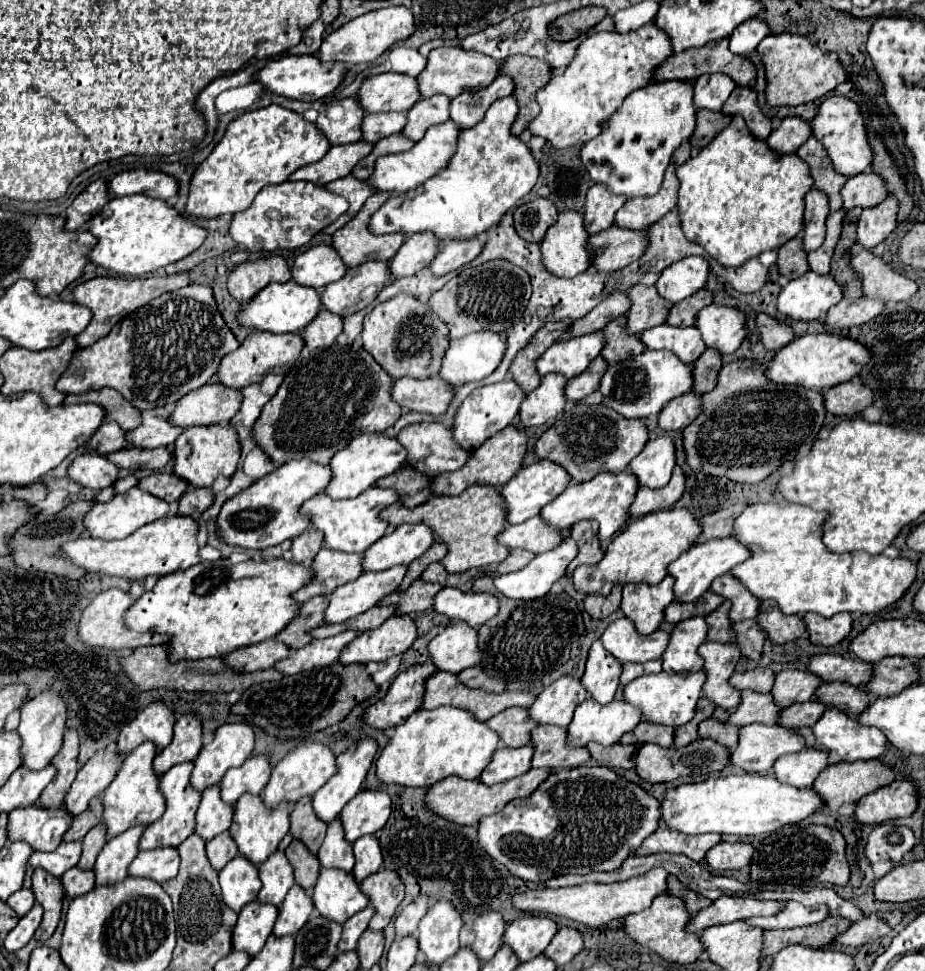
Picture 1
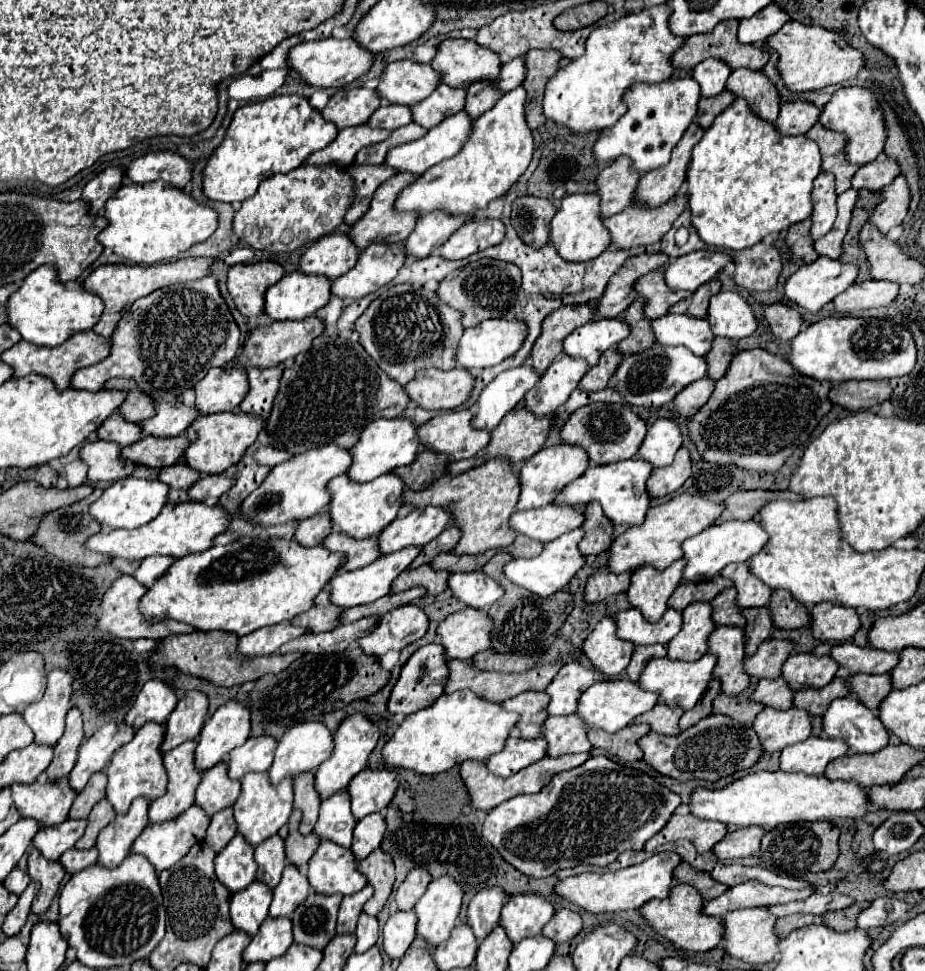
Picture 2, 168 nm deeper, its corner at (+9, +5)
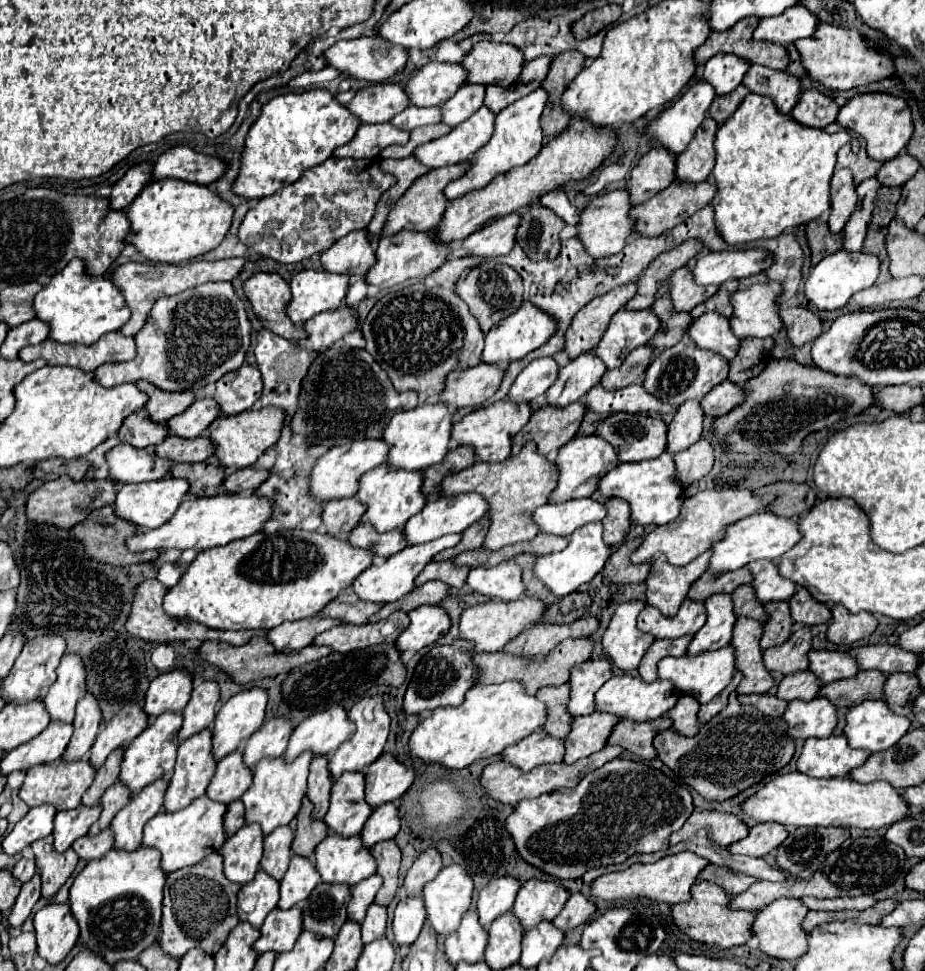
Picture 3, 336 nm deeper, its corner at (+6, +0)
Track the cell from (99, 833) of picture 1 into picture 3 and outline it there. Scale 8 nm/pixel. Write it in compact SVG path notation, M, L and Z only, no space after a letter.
M114 783L114 785L102 795L102 799L100 799L100 803L102 803L102 815L100 815L100 819L92 825L92 829L88 831L88 835L94 837L94 835L98 835L100 831L104 831L104 829L110 825L110 821L114 819L114 815L116 815L122 807L128 805L128 801L130 801L130 795L128 795L126 787L122 787L122 783Z

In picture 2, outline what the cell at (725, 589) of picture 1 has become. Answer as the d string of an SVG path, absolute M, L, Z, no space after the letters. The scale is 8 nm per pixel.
M731 564L725 566L721 576L731 578L737 588L737 604L741 608L753 608L753 606L765 606L771 598L771 588L763 586L763 582L751 574L749 566L743 564Z

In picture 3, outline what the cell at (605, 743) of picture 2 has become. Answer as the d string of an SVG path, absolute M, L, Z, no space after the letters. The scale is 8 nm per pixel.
M668 717L654 719L654 723L626 723L626 719L620 719L608 737L608 745L620 745L624 751L648 761L656 757L652 747L654 735L670 727Z

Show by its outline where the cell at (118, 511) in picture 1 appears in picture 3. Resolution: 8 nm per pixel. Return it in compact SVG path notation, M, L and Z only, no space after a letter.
M160 479L160 481L136 483L136 485L120 485L116 493L114 509L120 519L134 523L140 531L156 529L174 515L178 505L184 501L186 491L188 491L186 479Z

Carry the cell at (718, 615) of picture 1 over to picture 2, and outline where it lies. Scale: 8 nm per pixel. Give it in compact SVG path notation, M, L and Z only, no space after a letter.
M727 588L711 600L713 606L713 620L717 626L745 626L745 618L741 608L735 602L735 588Z

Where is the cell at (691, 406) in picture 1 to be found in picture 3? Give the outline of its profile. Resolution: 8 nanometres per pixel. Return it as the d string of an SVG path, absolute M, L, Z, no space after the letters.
M722 381L718 387L714 387L714 391L706 393L704 399L700 401L700 407L704 411L704 415L710 417L722 417L726 415L734 405L742 403L742 391L736 383L730 381Z

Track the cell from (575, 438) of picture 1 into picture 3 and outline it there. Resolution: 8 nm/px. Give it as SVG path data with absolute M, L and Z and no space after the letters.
M612 413L598 423L596 435L614 447L622 463L654 459L666 447L666 423L634 413Z

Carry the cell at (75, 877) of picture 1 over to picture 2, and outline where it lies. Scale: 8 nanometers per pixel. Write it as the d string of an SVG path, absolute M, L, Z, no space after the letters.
M93 846L91 850L71 848L71 850L67 850L67 852L59 858L59 862L65 866L65 870L67 870L69 874L75 874L75 872L79 872L79 870L95 864L95 862L97 862L97 856L99 856L99 854L97 854L95 846Z

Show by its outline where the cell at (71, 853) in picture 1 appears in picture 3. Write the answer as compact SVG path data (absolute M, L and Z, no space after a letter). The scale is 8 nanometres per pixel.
M76 807L74 811L60 811L56 813L54 819L54 849L58 853L64 853L66 849L70 849L70 845L80 839L82 835L86 835L90 831L90 827L96 823L96 819L100 817L100 809L102 807Z

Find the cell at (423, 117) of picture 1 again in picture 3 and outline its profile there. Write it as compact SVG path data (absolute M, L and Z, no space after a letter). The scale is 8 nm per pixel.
M462 85L460 91L454 93L454 97L450 97L440 107L442 123L456 127L482 107L482 99L484 99L484 85Z

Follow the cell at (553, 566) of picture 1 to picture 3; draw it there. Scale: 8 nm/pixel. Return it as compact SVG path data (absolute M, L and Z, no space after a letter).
M588 523L580 529L576 529L570 539L568 539L568 547L564 551L558 553L550 553L550 555L542 555L536 559L534 565L534 577L552 593L558 597L564 597L572 591L576 591L582 583L592 581L592 577L596 573L602 571L604 563L610 557L610 547L604 545L602 541L602 523Z

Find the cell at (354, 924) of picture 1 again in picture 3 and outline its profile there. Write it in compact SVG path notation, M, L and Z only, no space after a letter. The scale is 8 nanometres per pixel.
M372 875L370 879L364 879L358 883L358 887L352 887L352 899L348 903L348 919L354 923L362 923L366 909L372 905L374 895L378 893L382 885L382 877Z

